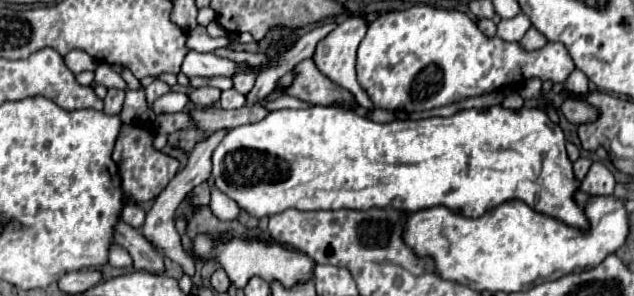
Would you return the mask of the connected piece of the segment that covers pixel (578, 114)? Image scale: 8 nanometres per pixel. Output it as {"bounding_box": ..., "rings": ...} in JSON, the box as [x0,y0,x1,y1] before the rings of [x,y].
{"bounding_box":[561,100,599,124],"rings":[[[565,100],[561,112],[571,124],[589,124],[599,118],[599,110],[593,108],[587,100]]]}

